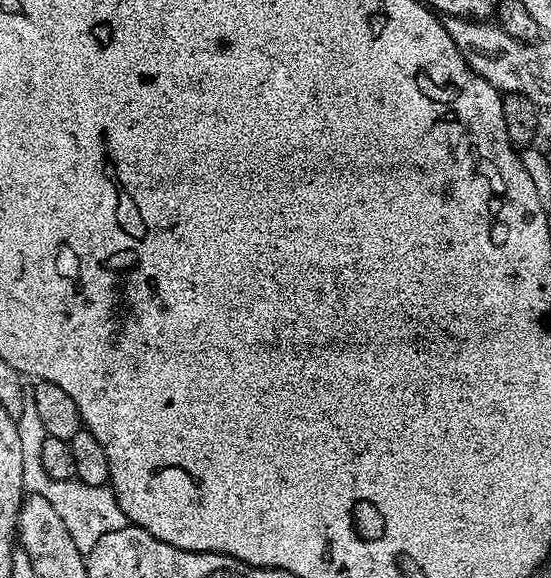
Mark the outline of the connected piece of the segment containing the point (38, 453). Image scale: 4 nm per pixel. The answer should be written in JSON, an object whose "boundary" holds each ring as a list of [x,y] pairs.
{"boundary":[[[28,393],[25,397],[25,409],[20,419],[16,420],[18,434],[22,440],[22,481],[28,495],[41,495],[62,517],[62,525],[70,529],[70,537],[74,537],[74,545],[87,552],[94,549],[98,537],[106,537],[106,533],[114,533],[118,529],[129,526],[128,518],[122,513],[116,495],[111,486],[95,487],[86,485],[81,479],[67,479],[54,481],[46,477],[46,469],[42,469],[42,441],[45,434],[42,429],[42,420],[38,408],[34,405],[34,397]]]}

